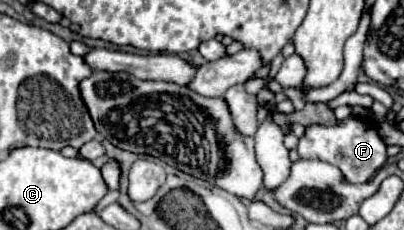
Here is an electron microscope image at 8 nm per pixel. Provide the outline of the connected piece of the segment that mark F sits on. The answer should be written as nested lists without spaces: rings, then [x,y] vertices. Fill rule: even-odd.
[[[347,117],[343,121],[337,121],[335,125],[313,123],[305,127],[305,135],[299,139],[297,151],[301,159],[317,159],[339,167],[345,181],[367,181],[387,161],[385,153],[387,145],[377,129],[379,125],[373,119],[361,119],[361,117]]]

